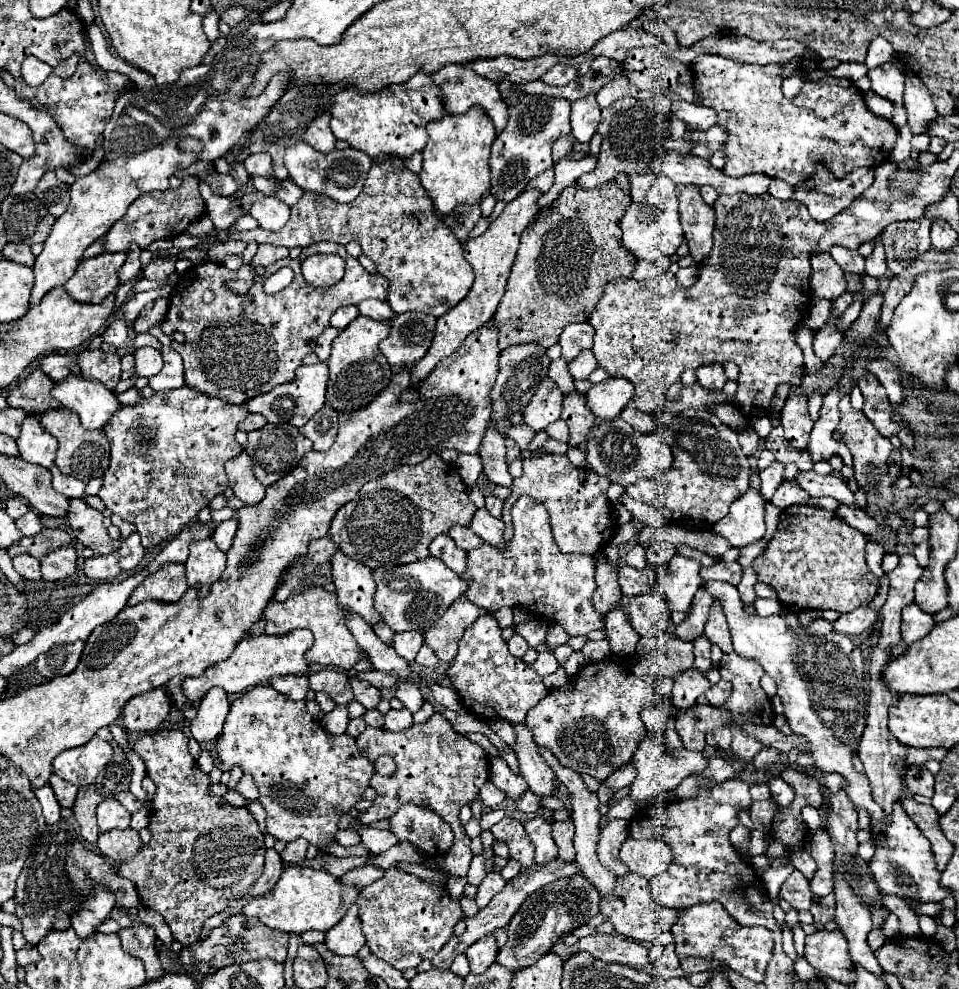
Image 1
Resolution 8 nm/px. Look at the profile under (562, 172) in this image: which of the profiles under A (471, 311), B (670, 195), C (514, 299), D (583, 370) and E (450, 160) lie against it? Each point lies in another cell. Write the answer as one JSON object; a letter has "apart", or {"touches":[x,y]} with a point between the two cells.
{"A":{"touches":[537,202]},"B":"apart","C":{"touches":[560,192]},"D":"apart","E":"apart"}

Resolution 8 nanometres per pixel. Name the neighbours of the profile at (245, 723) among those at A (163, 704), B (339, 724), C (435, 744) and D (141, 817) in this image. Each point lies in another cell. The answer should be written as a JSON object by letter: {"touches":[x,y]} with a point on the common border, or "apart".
{"A":"apart","B":{"touches":[329,732]},"C":{"touches":[362,754]},"D":"apart"}

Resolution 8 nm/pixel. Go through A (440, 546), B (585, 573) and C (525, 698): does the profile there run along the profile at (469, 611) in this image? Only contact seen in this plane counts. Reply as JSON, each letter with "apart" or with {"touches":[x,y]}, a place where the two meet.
{"A":"apart","B":{"touches":[475,603]},"C":{"touches":[463,633]}}

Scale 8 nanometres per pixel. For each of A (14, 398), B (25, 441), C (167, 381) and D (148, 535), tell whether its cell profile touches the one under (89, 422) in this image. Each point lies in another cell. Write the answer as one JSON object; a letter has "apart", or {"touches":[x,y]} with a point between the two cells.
{"A":{"touches":[54,397]},"B":"apart","C":"apart","D":{"touches":[108,421]}}

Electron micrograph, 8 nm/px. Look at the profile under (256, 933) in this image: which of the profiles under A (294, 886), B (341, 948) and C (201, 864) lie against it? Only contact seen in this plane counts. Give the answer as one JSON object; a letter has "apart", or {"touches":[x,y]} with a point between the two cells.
{"A":{"touches":[264,924]},"B":"apart","C":{"touches":[192,944]}}

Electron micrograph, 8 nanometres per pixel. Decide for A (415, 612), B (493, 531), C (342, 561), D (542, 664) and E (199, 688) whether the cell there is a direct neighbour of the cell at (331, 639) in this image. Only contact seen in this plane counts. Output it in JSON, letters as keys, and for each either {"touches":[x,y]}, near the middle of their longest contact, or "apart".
{"A":"apart","B":"apart","C":{"touches":[339,603]},"D":"apart","E":{"touches":[294,630]}}

